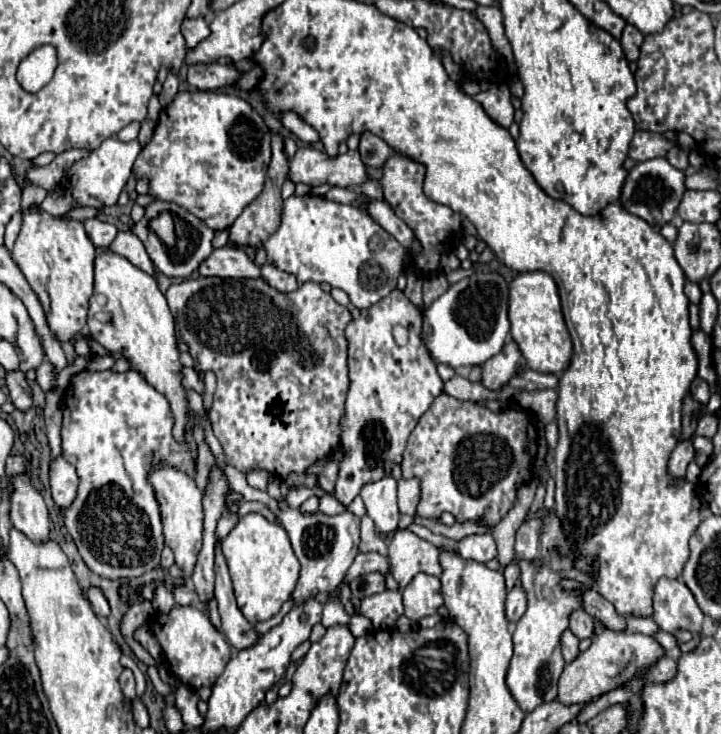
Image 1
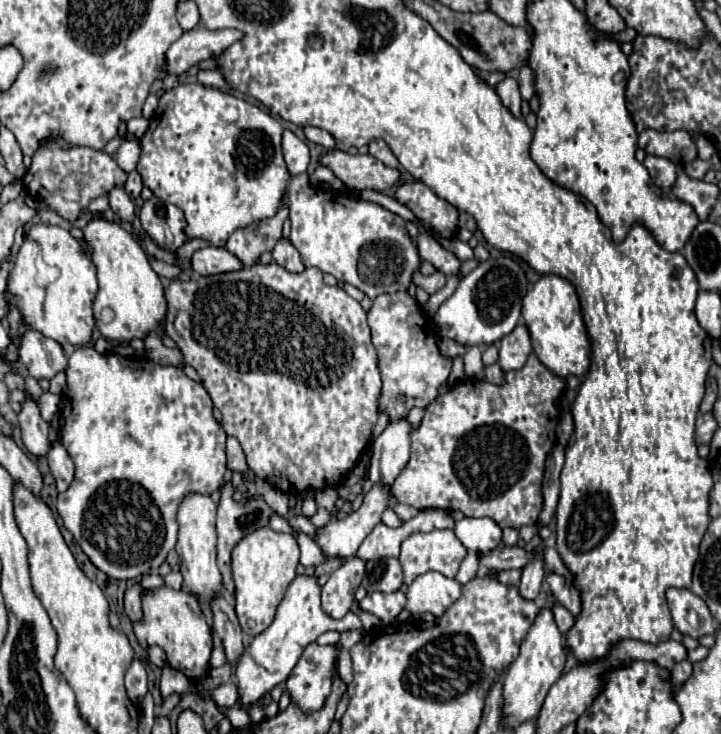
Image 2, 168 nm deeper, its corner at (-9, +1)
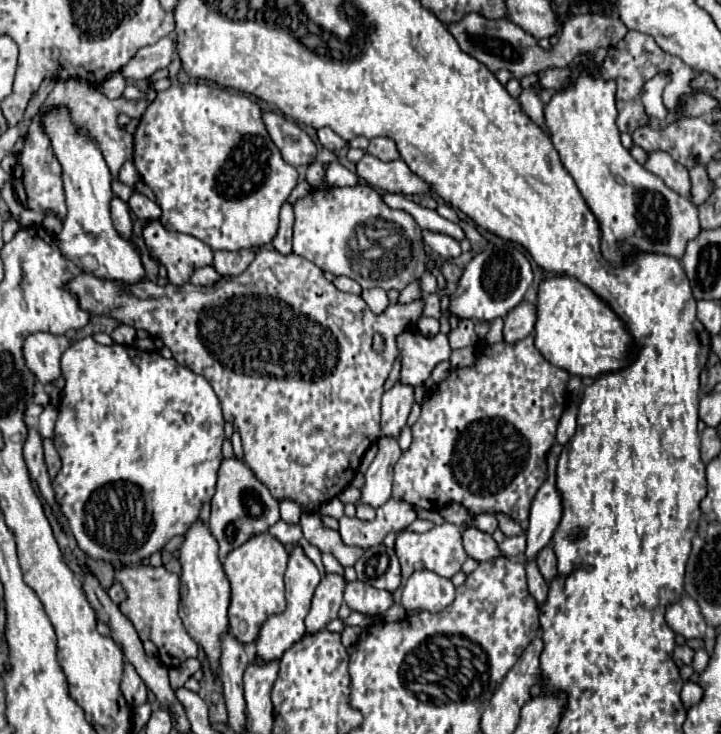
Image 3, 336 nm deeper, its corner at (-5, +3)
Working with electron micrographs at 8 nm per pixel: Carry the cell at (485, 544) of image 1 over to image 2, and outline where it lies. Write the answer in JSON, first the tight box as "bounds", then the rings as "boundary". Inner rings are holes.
{"bounds":[454,517,502,555],"boundary":[[[464,517],[462,521],[456,521],[454,533],[468,551],[474,551],[478,555],[490,553],[502,543],[502,529],[488,517],[482,519]]]}

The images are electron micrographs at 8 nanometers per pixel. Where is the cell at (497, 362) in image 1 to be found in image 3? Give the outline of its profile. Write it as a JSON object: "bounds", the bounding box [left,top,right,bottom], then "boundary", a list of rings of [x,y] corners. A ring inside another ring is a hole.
{"bounds":[504,301,536,343],"boundary":[[[522,301],[504,319],[504,341],[516,343],[528,337],[534,331],[534,323],[536,323],[536,305]]]}

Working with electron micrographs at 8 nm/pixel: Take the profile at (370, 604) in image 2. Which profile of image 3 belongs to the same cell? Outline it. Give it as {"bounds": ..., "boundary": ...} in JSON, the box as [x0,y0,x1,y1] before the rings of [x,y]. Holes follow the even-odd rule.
{"bounds":[344,581,394,615],"boundary":[[[352,581],[346,585],[344,601],[352,611],[366,613],[366,615],[382,615],[394,603],[388,591],[380,591],[362,581]]]}

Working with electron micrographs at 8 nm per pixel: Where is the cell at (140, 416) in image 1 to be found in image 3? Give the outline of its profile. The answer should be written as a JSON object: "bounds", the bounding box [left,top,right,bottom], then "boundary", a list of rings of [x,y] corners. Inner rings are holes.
{"bounds":[52,337,224,565],"boundary":[[[84,337],[80,341],[74,341],[68,351],[62,355],[62,377],[66,379],[66,387],[62,391],[62,401],[58,405],[58,421],[54,427],[54,445],[62,459],[62,469],[54,477],[52,485],[56,491],[56,499],[60,503],[62,513],[68,519],[68,529],[78,541],[78,547],[90,555],[92,559],[102,559],[108,563],[118,565],[136,565],[142,563],[142,559],[148,559],[152,553],[160,551],[174,535],[184,535],[192,523],[198,521],[200,509],[204,503],[208,503],[214,495],[214,483],[216,473],[222,463],[222,441],[224,441],[224,417],[222,409],[218,407],[218,397],[210,383],[202,377],[190,371],[188,367],[182,367],[174,359],[164,359],[156,351],[142,351],[130,345],[100,345],[92,337]]]}

